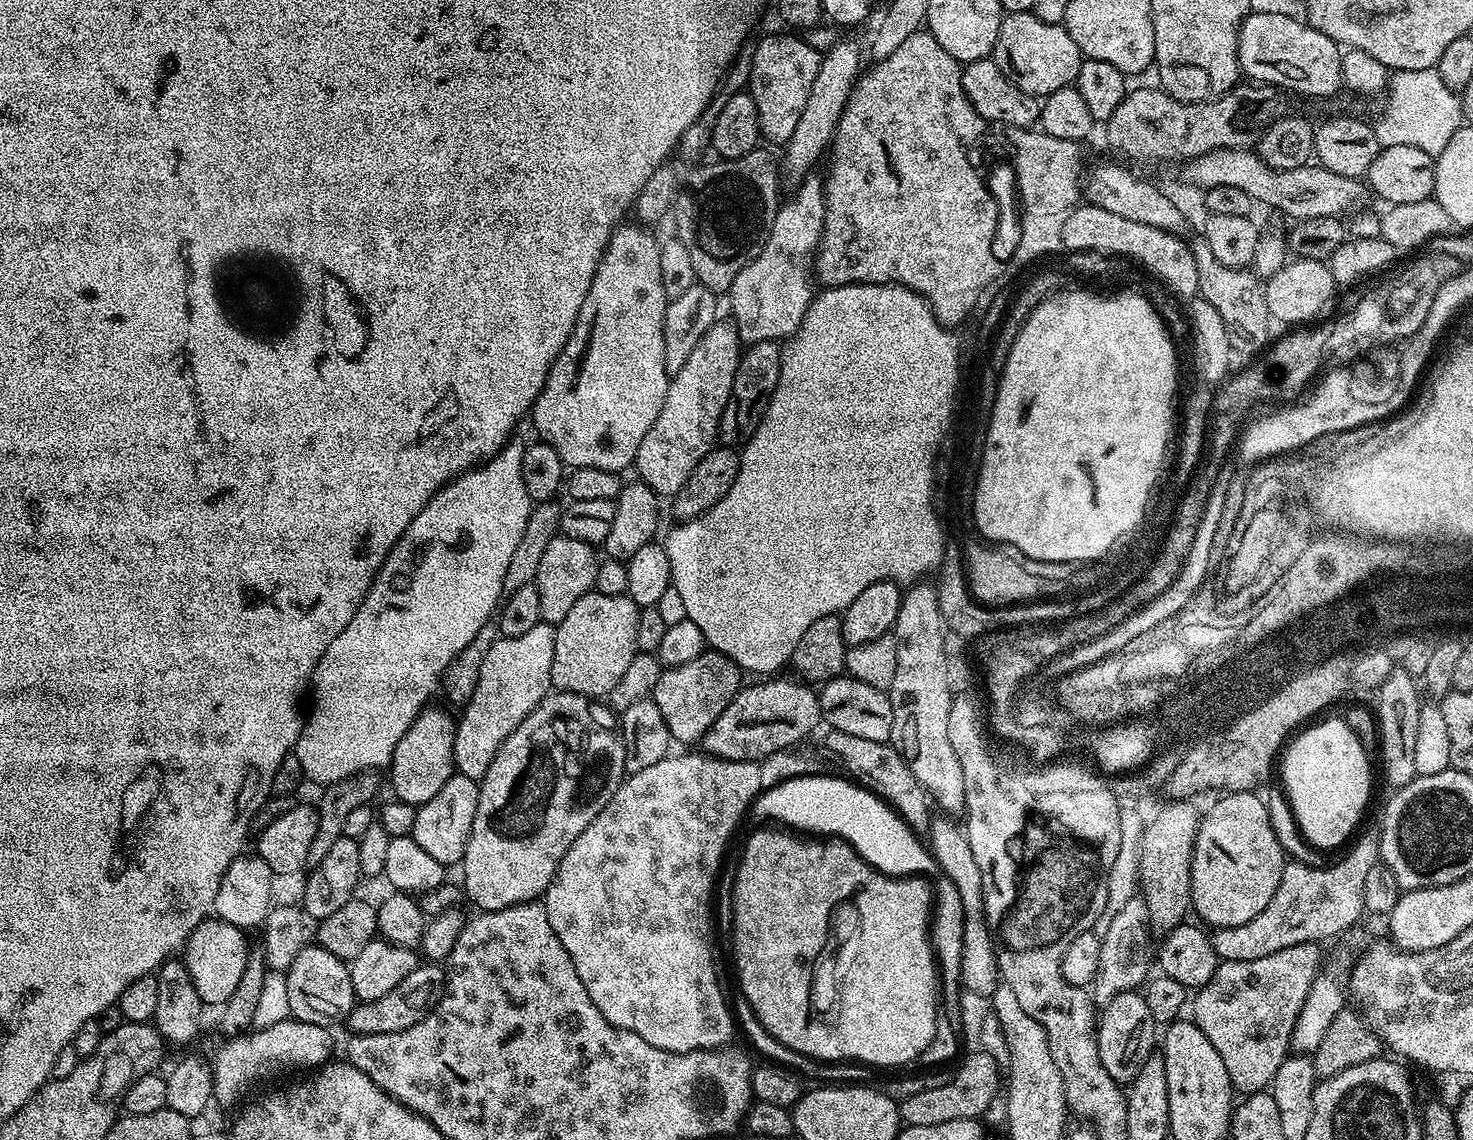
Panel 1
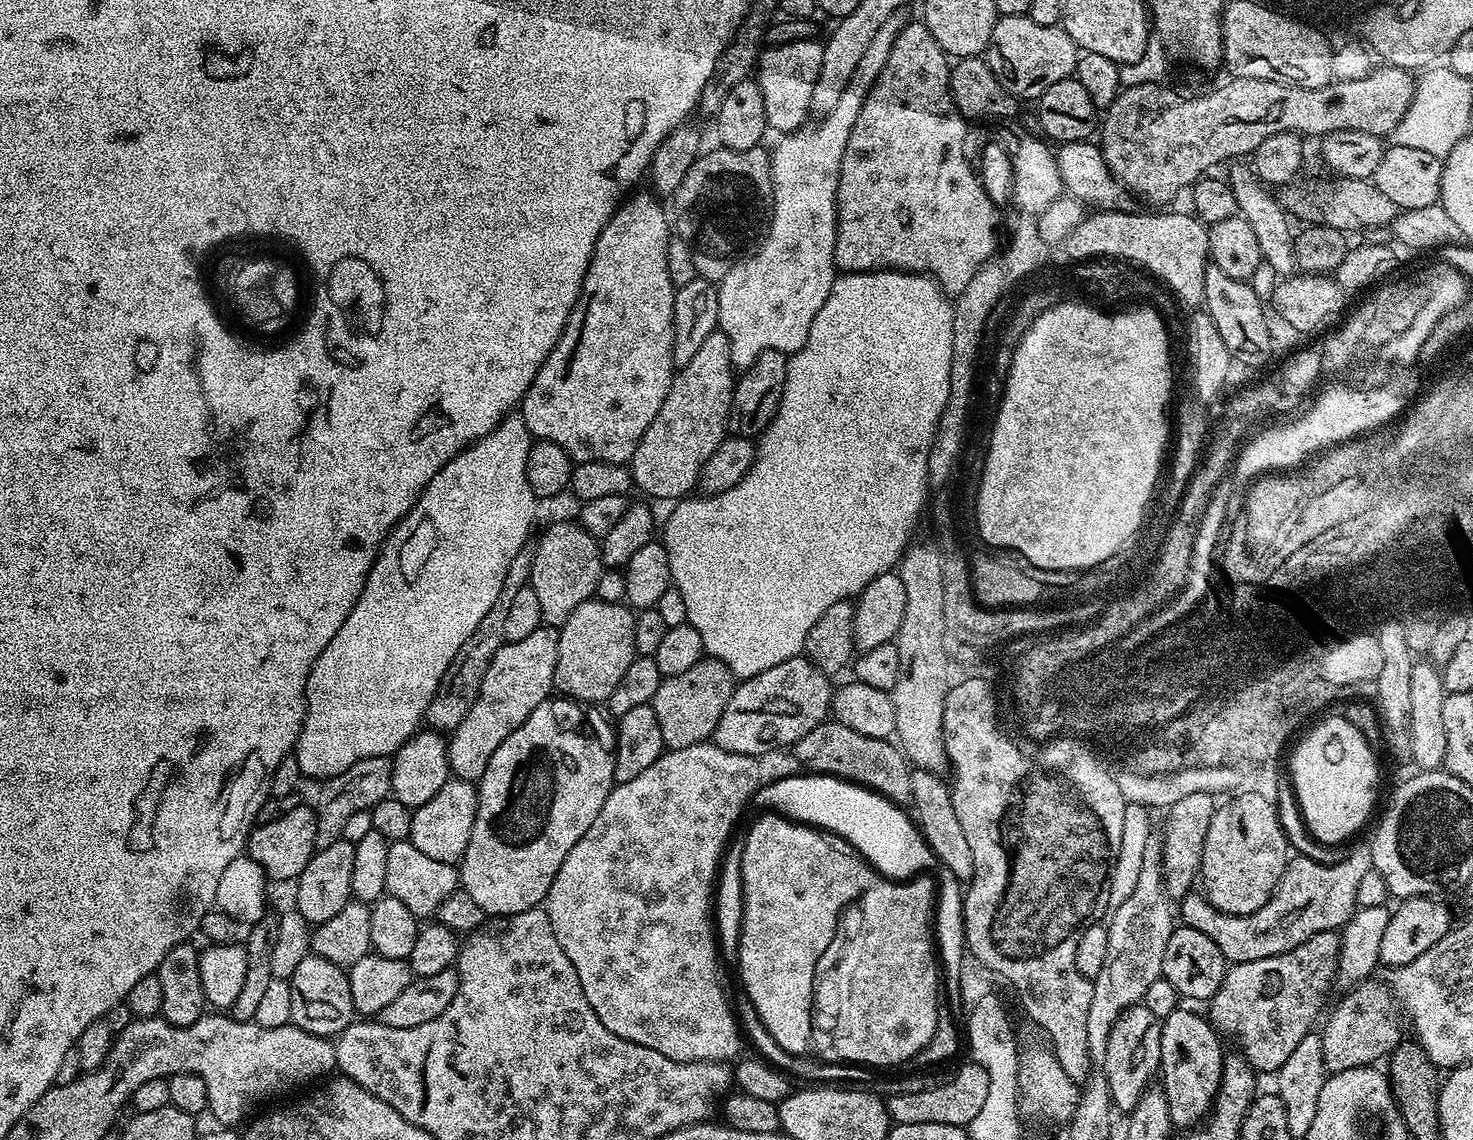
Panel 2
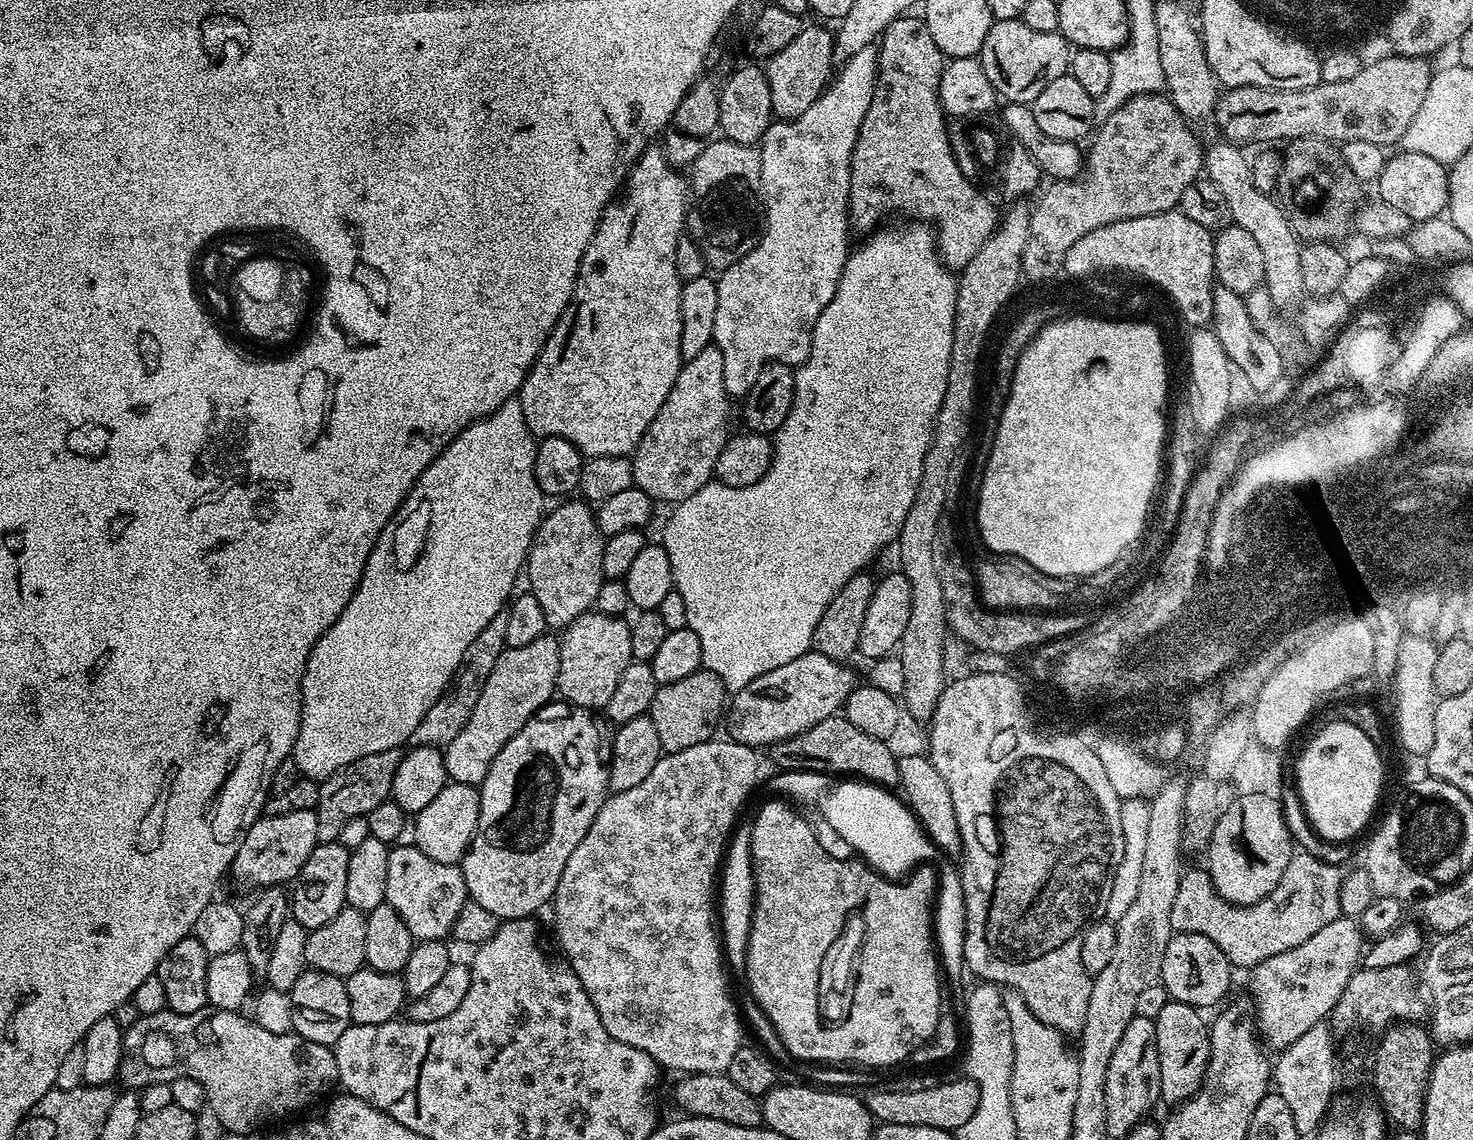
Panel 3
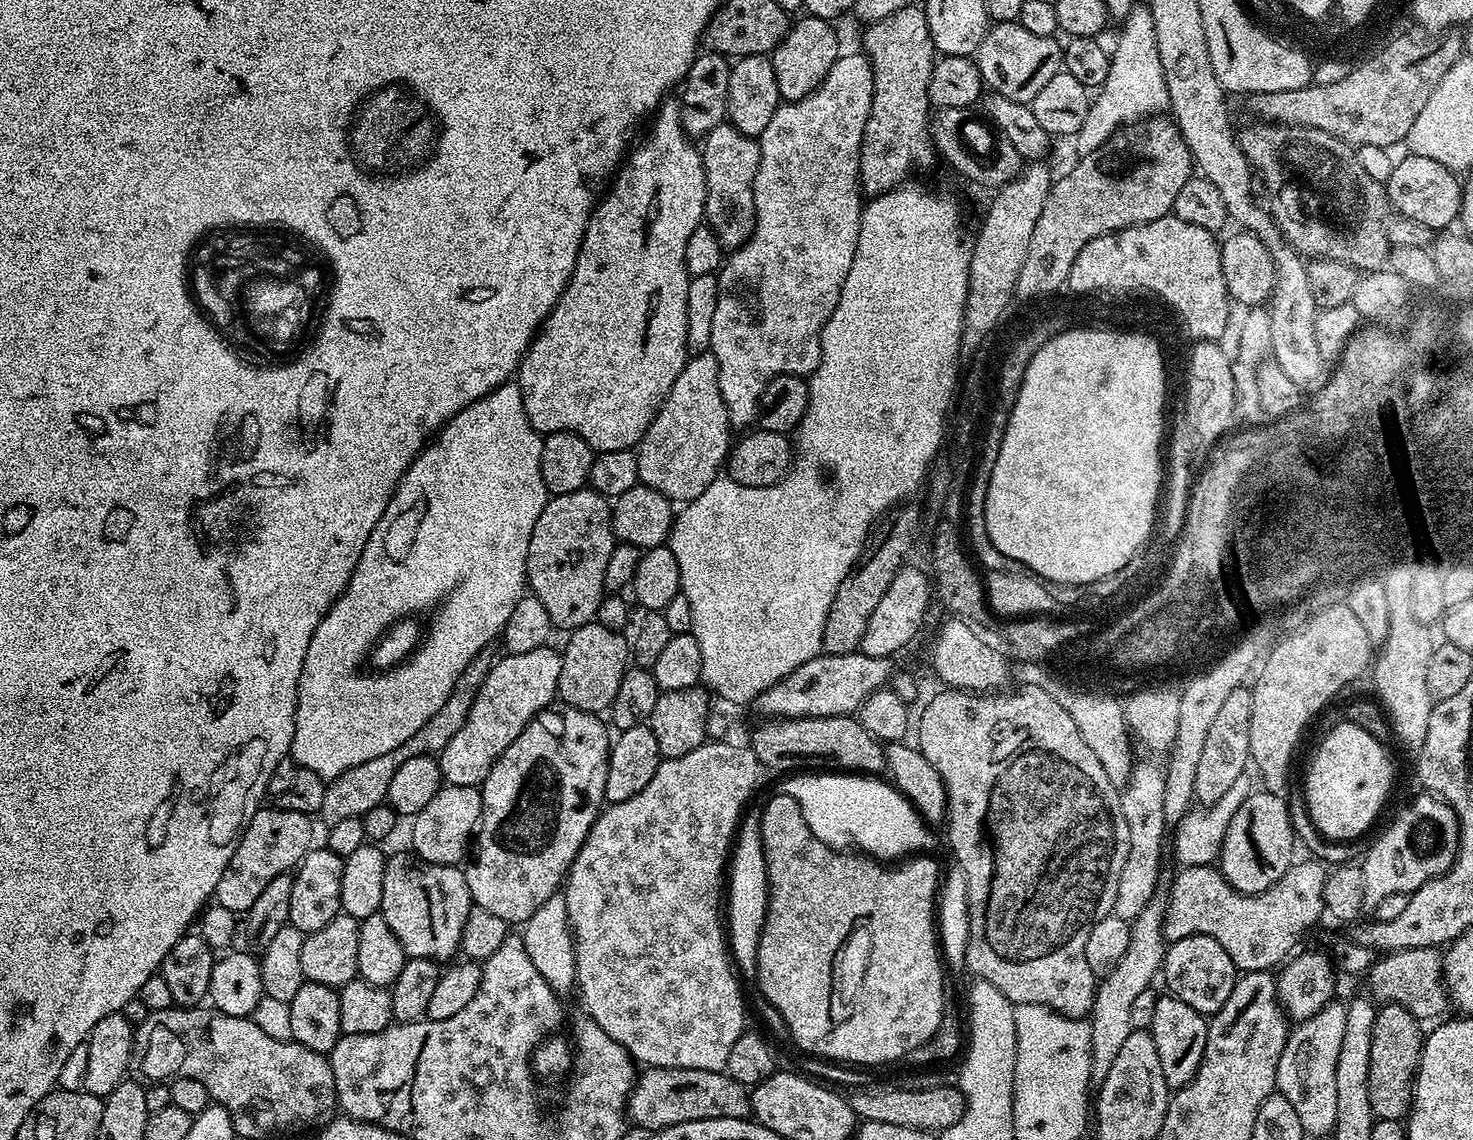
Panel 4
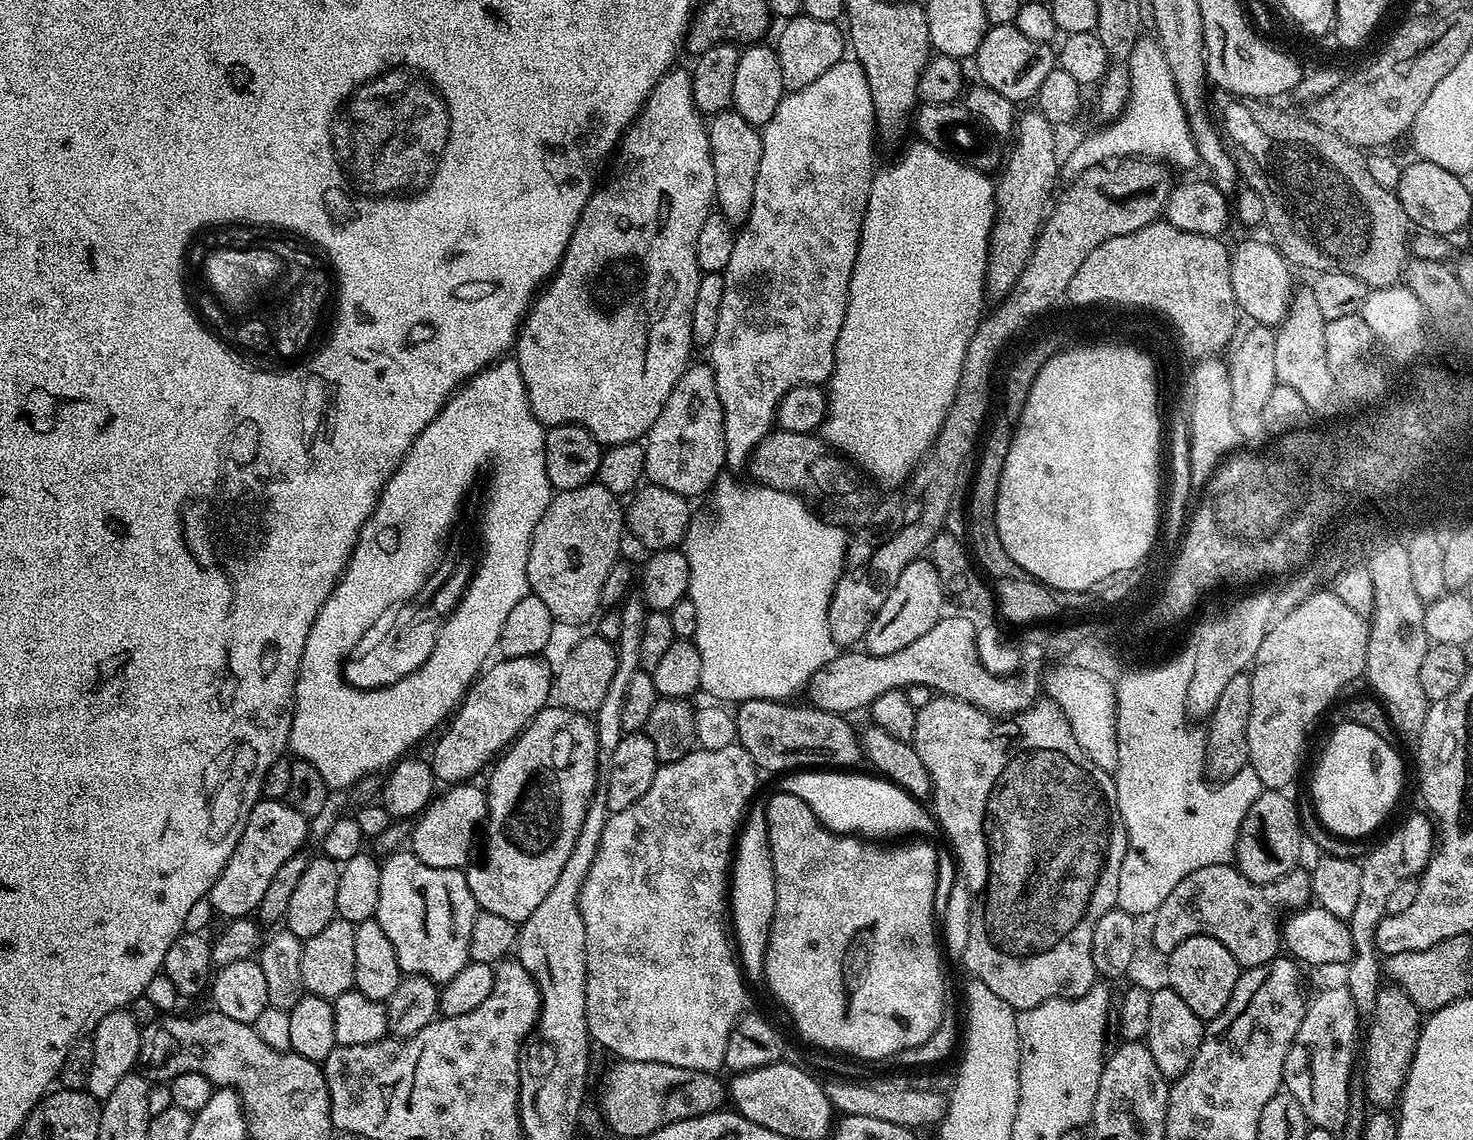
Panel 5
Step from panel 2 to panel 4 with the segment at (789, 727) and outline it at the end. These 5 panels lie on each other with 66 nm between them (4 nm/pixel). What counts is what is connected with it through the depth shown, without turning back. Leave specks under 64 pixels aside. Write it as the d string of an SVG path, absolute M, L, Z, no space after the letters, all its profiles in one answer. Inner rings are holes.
M862 651L850 654L821 654L802 662L798 670L786 674L774 686L762 690L754 707L764 718L822 718L823 716L850 716L859 713L862 702L870 694L885 687L892 679L893 661L887 656L867 656Z

